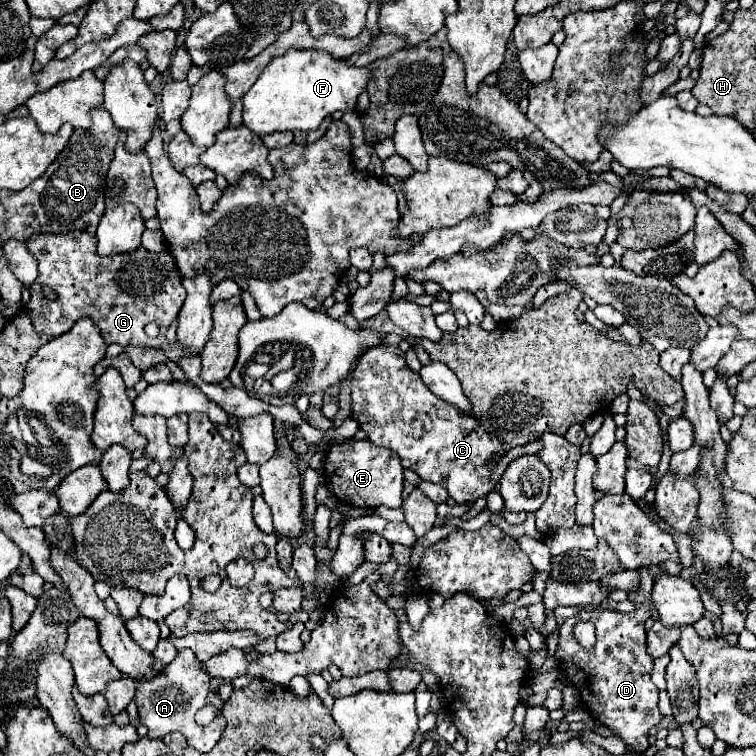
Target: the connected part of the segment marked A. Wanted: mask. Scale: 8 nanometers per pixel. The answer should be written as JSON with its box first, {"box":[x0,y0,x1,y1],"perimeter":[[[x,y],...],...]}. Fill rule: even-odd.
{"box":[135,649,225,753],"perimeter":[[[183,649],[177,653],[177,657],[163,669],[163,673],[151,681],[139,683],[137,685],[137,693],[135,693],[135,703],[139,709],[139,721],[147,727],[147,737],[149,739],[157,739],[157,737],[165,737],[167,733],[173,731],[181,731],[187,737],[187,743],[191,747],[195,747],[201,753],[207,753],[215,747],[215,743],[219,741],[221,733],[223,733],[223,725],[225,725],[225,717],[219,713],[215,717],[213,723],[209,723],[207,727],[201,727],[195,723],[195,713],[205,707],[205,705],[215,705],[215,707],[223,707],[223,701],[219,699],[217,693],[211,693],[209,689],[209,681],[211,677],[201,669],[199,659],[195,657],[195,653],[191,649]]]}

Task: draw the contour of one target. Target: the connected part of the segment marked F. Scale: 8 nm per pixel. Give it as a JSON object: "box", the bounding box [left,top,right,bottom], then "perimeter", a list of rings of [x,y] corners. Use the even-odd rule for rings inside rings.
{"box":[243,49,367,137],"perimeter":[[[291,49],[285,55],[273,57],[253,87],[243,95],[243,125],[261,137],[275,131],[317,129],[325,115],[351,111],[367,81],[367,67],[347,67],[345,61],[333,59],[327,51]]]}

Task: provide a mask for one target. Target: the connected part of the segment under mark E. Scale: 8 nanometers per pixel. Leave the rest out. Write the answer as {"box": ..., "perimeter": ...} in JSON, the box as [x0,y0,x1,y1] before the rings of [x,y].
{"box":[323,439,403,507],"perimeter":[[[343,439],[329,447],[323,477],[329,479],[329,485],[335,493],[343,493],[341,499],[353,507],[399,507],[401,505],[401,491],[403,491],[403,467],[401,459],[385,449],[373,445],[369,439]]]}

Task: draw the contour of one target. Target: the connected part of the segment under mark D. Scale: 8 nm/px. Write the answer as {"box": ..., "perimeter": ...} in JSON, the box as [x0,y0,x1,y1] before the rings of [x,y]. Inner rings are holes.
{"box":[557,567,661,753],"perimeter":[[[647,567],[639,569],[640,585],[637,593],[628,593],[629,599],[635,603],[633,613],[617,613],[617,611],[581,611],[579,617],[567,619],[559,627],[559,645],[557,659],[559,667],[565,671],[569,683],[577,689],[585,709],[605,727],[619,733],[619,737],[631,747],[633,753],[645,753],[649,747],[647,733],[653,725],[661,721],[661,713],[657,709],[657,693],[659,689],[651,681],[653,659],[647,653],[645,643],[645,619],[651,617],[651,589],[653,577]],[[577,621],[593,621],[597,631],[597,643],[589,651],[581,647],[573,635],[573,627]]]}

